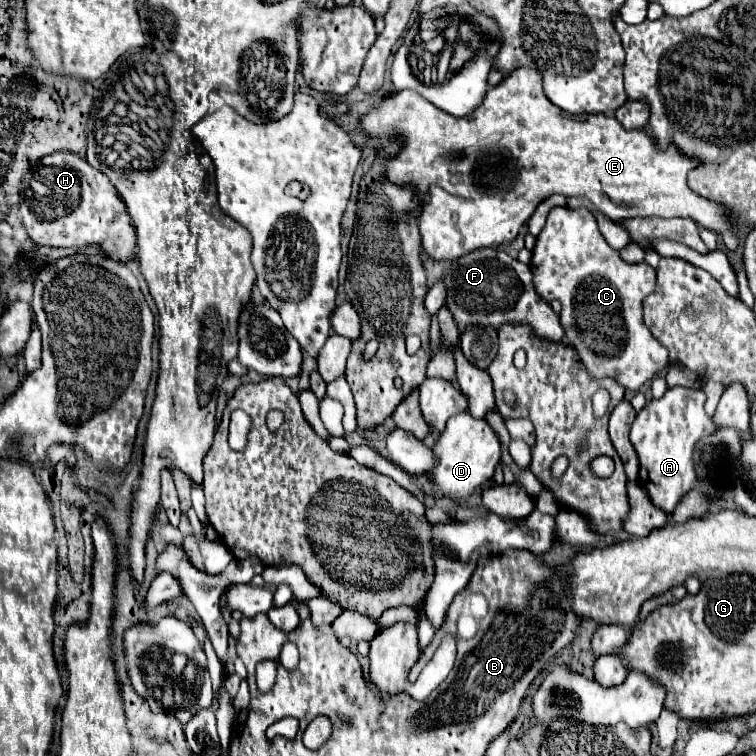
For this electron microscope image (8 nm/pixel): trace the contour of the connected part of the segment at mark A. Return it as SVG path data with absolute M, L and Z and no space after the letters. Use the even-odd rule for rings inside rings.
M669 388L661 398L653 398L631 426L631 444L639 456L639 484L649 490L651 502L667 514L697 482L693 466L695 444L715 432L715 422L705 412L705 400L707 396L701 388Z

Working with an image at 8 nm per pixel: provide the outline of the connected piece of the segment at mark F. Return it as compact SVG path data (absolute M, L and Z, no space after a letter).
M479 248L471 254L465 254L453 262L451 270L443 278L447 284L445 304L453 312L459 332L463 332L465 326L477 324L499 328L505 322L527 322L539 336L545 336L553 342L563 340L565 336L563 326L559 324L559 314L553 312L549 302L539 300L539 294L533 286L531 266L511 258L503 250Z

